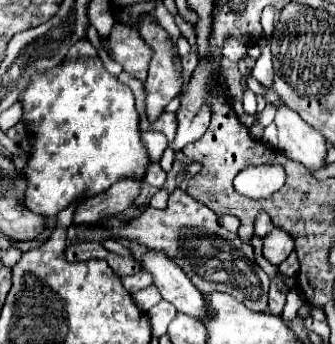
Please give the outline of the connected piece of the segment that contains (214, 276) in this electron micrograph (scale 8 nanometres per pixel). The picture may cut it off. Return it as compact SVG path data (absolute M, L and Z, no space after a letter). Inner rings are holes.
M176 189L170 195L168 207L162 211L148 207L138 219L130 223L108 219L104 227L122 235L124 239L136 241L150 249L164 249L202 293L222 291L232 295L236 301L244 303L252 311L268 309L270 277L256 263L252 245L240 241L236 233L224 229L216 221L216 213L212 213L212 209L208 209L206 205L192 201L186 191Z

